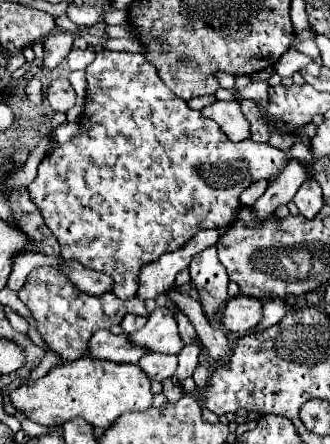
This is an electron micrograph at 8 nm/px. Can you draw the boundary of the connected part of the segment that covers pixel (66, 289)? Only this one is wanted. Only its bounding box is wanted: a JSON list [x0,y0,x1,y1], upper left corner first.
[19,268,145,362]

